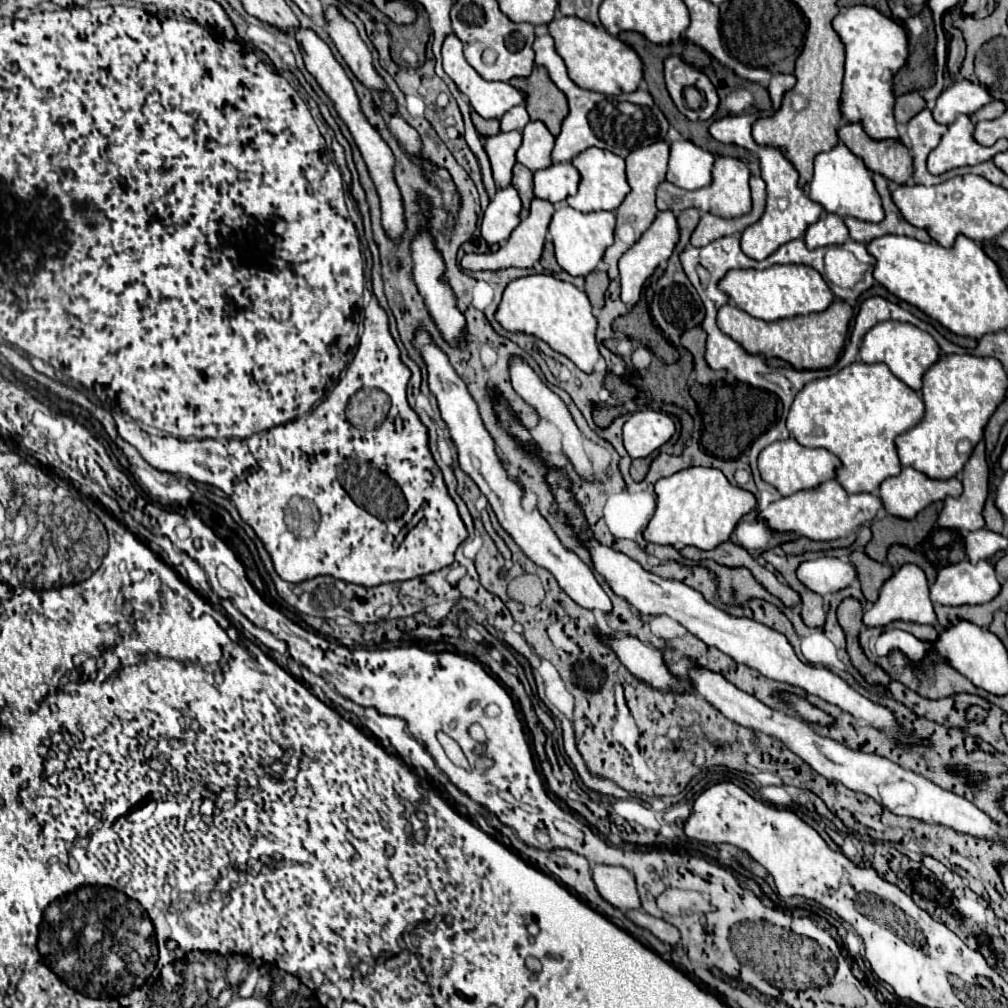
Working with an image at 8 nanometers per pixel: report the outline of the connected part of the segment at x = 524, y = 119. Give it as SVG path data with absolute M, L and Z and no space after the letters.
M515 105L499 121L501 121L501 131L513 131L513 129L521 131L529 123L529 117L523 105Z

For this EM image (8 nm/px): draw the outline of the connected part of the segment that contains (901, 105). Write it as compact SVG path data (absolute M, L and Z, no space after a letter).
M913 91L913 93L905 93L905 95L897 97L897 103L895 103L895 119L897 119L897 123L907 123L923 107L925 107L925 99L921 97L921 93Z

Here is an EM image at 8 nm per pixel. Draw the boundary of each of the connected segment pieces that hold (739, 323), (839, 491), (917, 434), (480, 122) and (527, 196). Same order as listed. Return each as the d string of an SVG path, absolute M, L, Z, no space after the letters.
M835 299L821 313L797 315L791 319L777 319L769 323L755 319L749 313L737 309L735 305L727 303L717 313L717 325L727 337L737 341L751 355L779 357L791 363L795 369L827 369L835 365L837 357L845 347L851 317L853 317L853 309L843 299Z
M829 479L815 489L805 489L789 497L781 497L779 501L763 509L759 513L759 519L767 521L767 525L775 531L795 531L815 541L831 541L831 539L845 537L847 533L855 531L863 523L873 521L881 507L883 507L883 501L877 495L873 493L849 495L835 479Z
M941 353L939 359L923 375L923 387L921 387L921 395L923 395L923 403L925 403L923 419L913 429L901 433L895 439L901 465L913 467L933 479L955 477L963 469L965 461L969 459L974 449L972 445L977 445L981 441L983 429L985 429L991 413L995 411L999 401L1003 401L1003 397L1005 397L1005 389L1007 389L1007 375L1003 371L1003 365L995 357L943 355Z
M471 111L471 121L473 121L475 129L479 131L479 135L483 135L483 137L495 135L499 131L499 121L497 119L483 119L477 111Z
M517 163L513 167L513 183L511 185L517 189L517 193L521 197L521 203L523 203L521 219L525 219L529 215L529 203L533 199L533 173L525 165Z

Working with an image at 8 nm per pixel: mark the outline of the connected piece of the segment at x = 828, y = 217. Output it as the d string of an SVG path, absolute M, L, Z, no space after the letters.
M825 213L819 221L811 223L805 229L803 241L809 249L827 247L827 245L843 245L843 241L849 237L847 227L843 223L843 217L835 213Z

